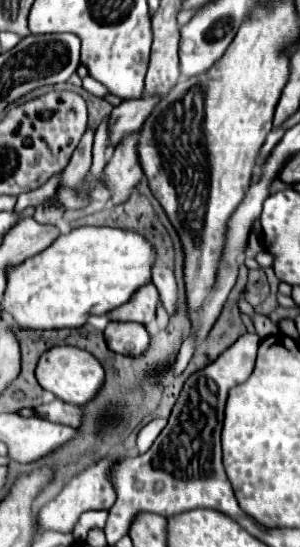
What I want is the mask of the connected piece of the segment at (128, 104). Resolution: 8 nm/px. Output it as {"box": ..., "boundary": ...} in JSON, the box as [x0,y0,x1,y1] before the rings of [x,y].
{"box":[111,95,159,147],"boundary":[[[143,95],[139,99],[129,99],[117,105],[111,113],[111,147],[119,143],[125,135],[139,131],[143,127],[143,119],[151,115],[151,107],[159,101],[157,95]]]}

